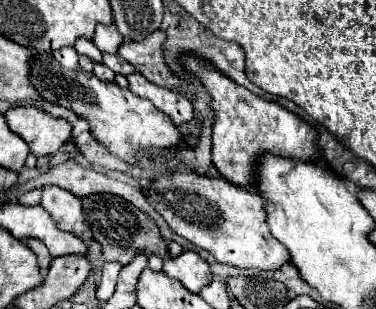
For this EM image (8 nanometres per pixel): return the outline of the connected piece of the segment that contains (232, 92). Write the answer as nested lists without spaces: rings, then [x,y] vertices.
[[[184,52],[178,56],[178,62],[194,74],[208,90],[212,98],[214,110],[214,124],[212,124],[212,162],[222,178],[234,182],[236,186],[250,188],[254,184],[252,178],[252,164],[260,156],[260,152],[274,152],[288,158],[298,160],[318,160],[320,152],[316,146],[316,130],[296,118],[296,114],[288,112],[276,102],[264,100],[244,86],[232,82],[226,74],[222,74],[214,64],[206,58],[200,58],[192,52]]]

